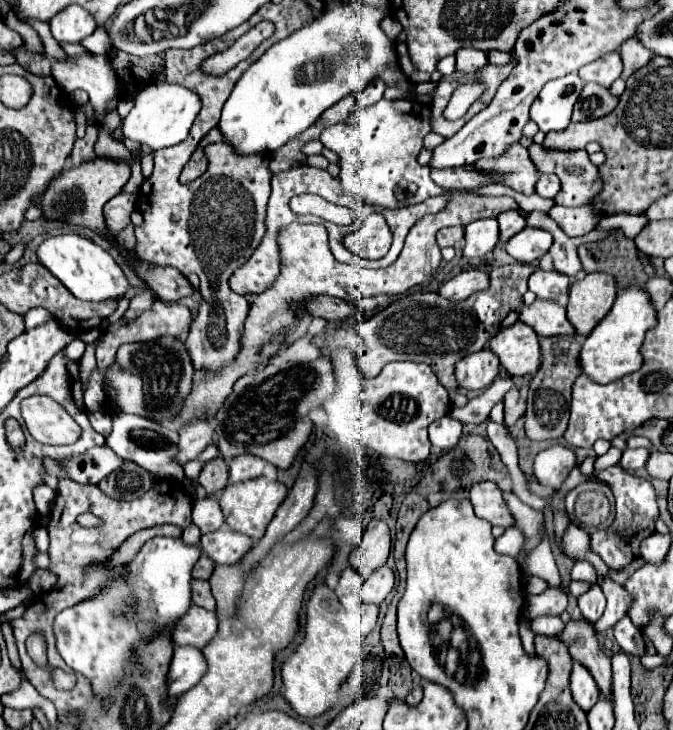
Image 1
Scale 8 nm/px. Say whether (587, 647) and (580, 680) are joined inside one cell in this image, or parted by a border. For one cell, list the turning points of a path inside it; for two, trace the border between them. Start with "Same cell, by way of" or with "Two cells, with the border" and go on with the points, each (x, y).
Two cells, with the border (573, 661), (580, 662), (582, 666), (588, 669), (588, 672), (592, 675), (600, 689), (601, 697)

